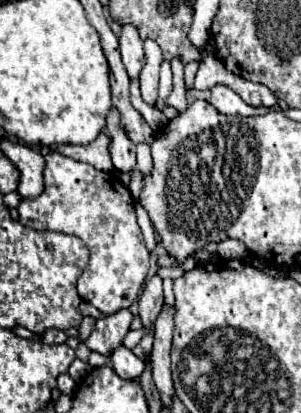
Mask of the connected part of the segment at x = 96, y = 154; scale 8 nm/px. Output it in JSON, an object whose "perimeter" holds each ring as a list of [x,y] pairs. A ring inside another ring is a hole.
{"perimeter":[[[101,133],[93,143],[89,145],[57,145],[57,147],[41,147],[31,145],[33,149],[45,149],[47,151],[63,151],[63,155],[71,155],[71,159],[79,159],[83,163],[93,165],[99,171],[113,171],[111,155],[109,155],[109,137]]]}

